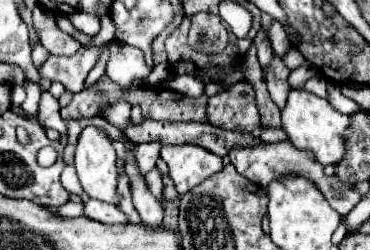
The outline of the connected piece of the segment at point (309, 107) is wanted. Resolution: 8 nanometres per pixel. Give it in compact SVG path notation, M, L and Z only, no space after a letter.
M294 89L288 95L288 103L282 109L282 129L288 133L290 141L298 149L312 151L316 161L322 165L336 165L346 153L346 129L350 127L350 117L336 111L328 99L316 97L312 93Z

